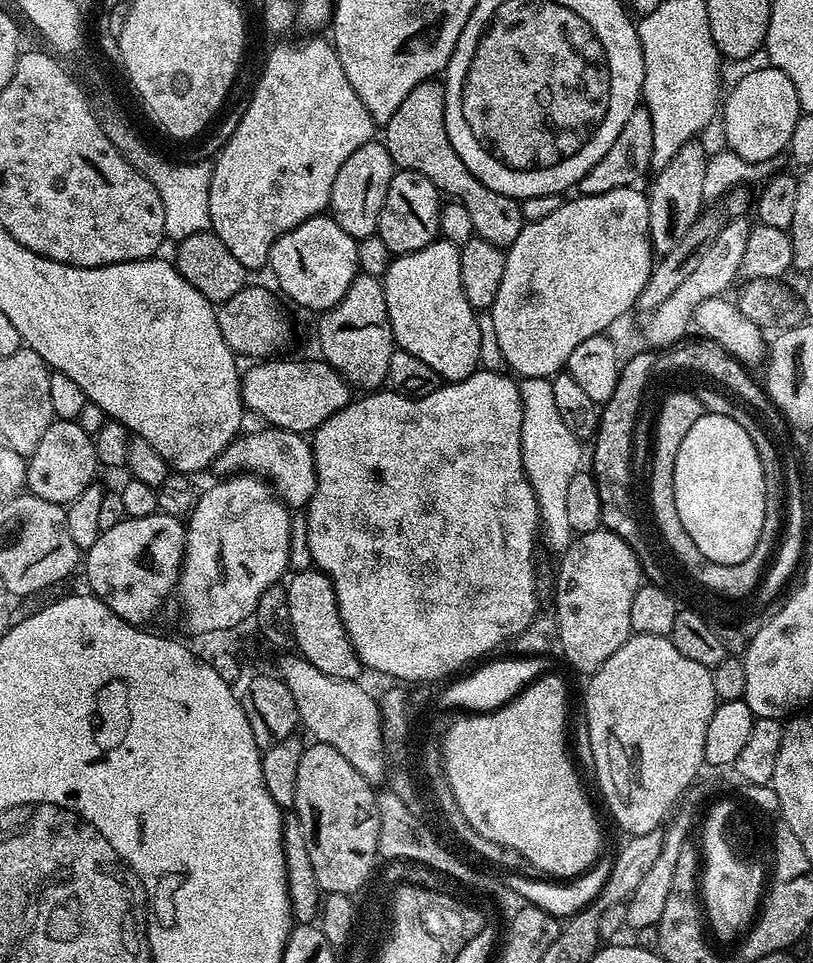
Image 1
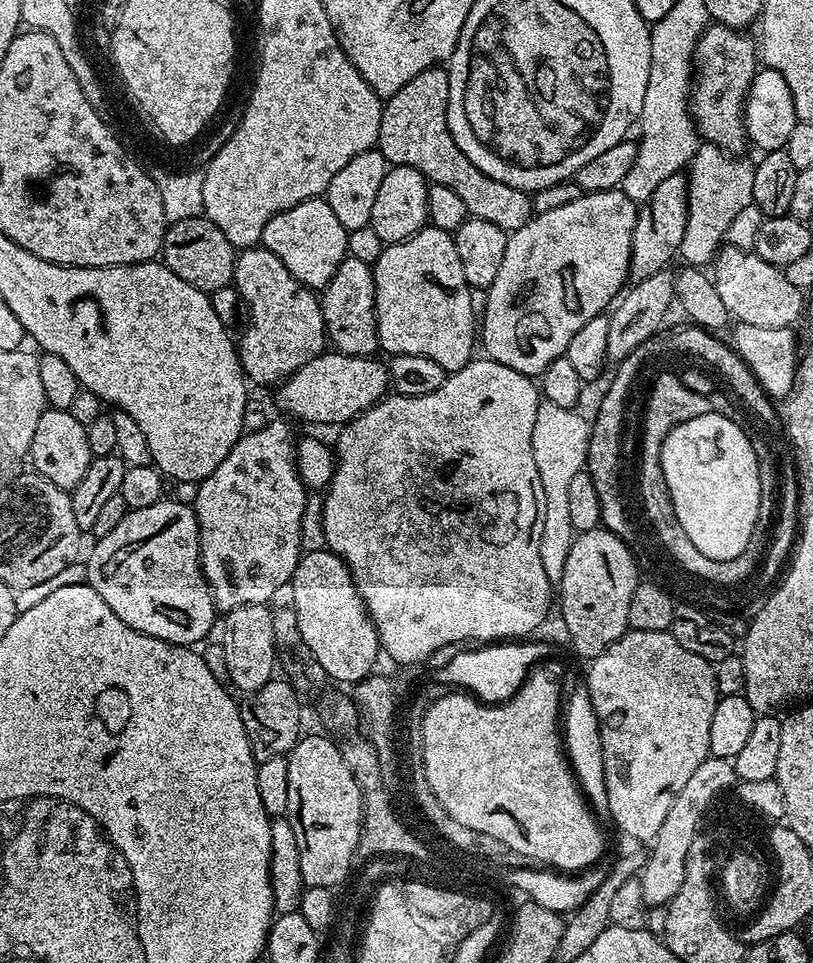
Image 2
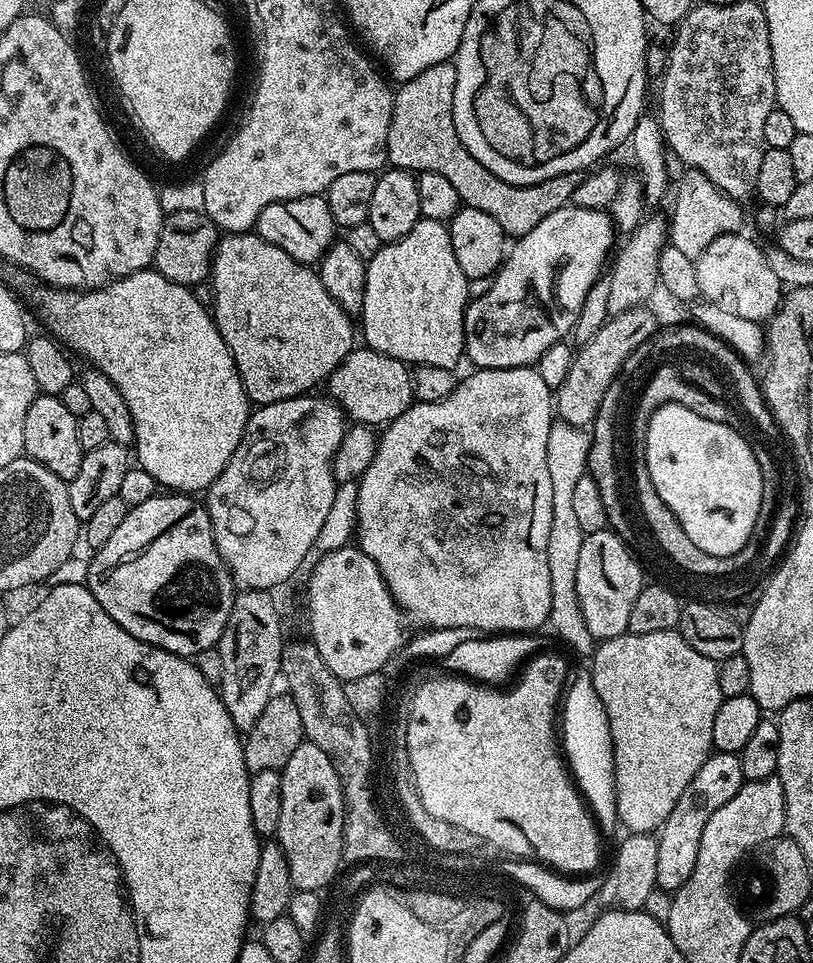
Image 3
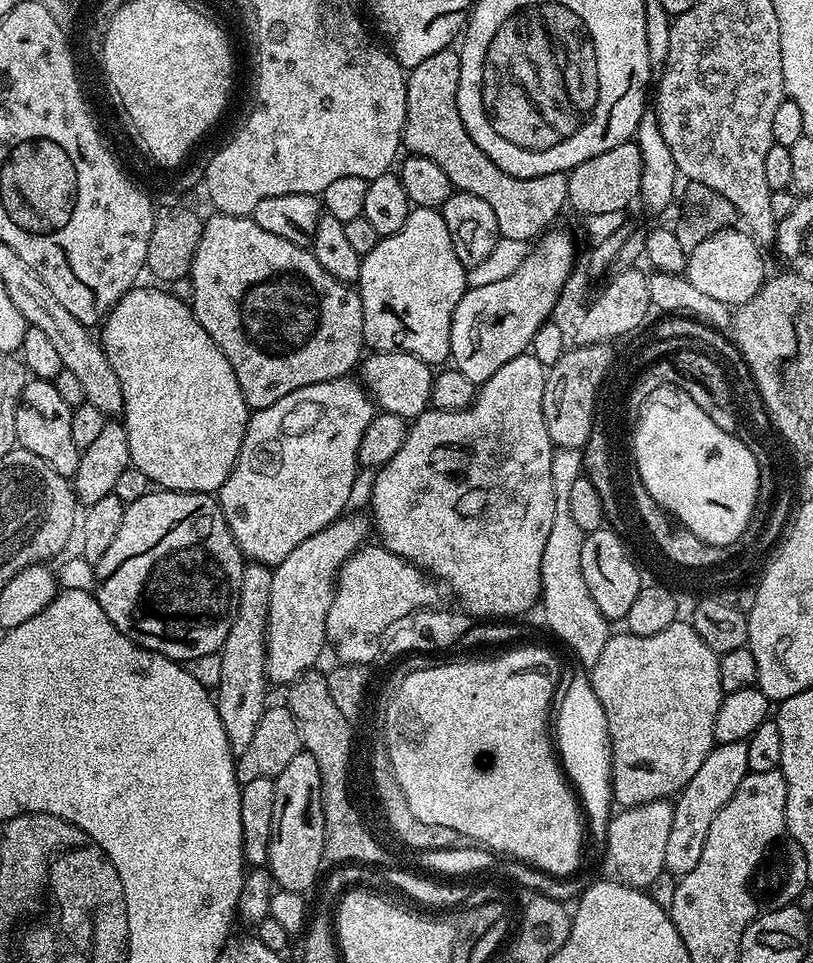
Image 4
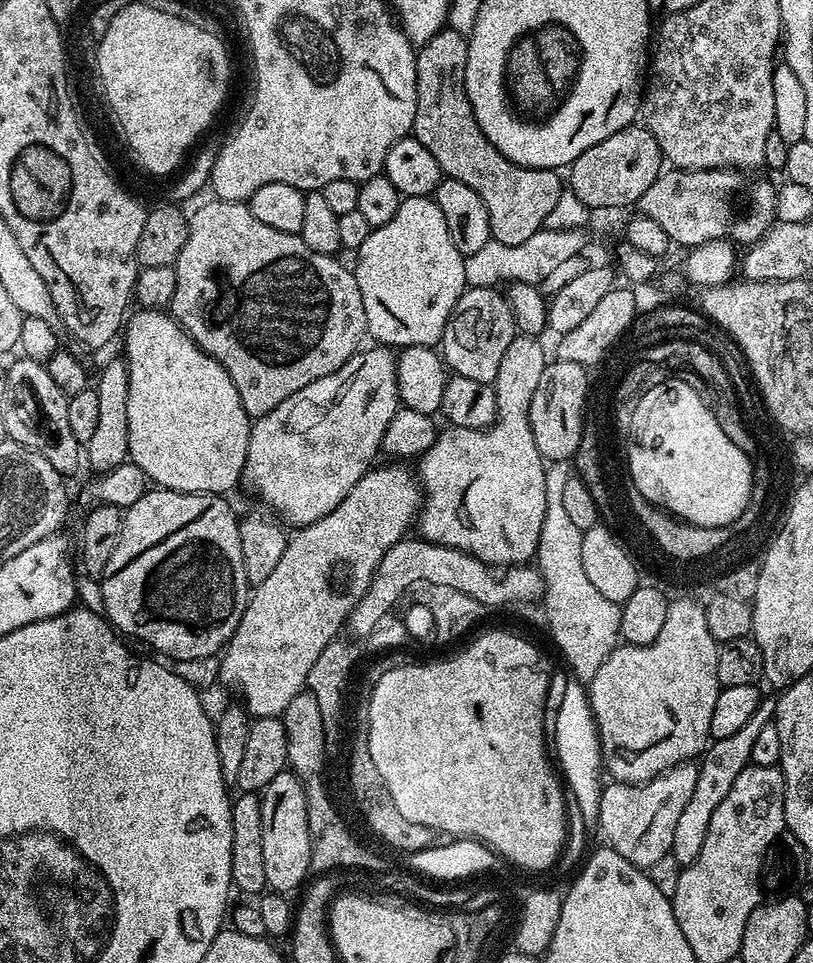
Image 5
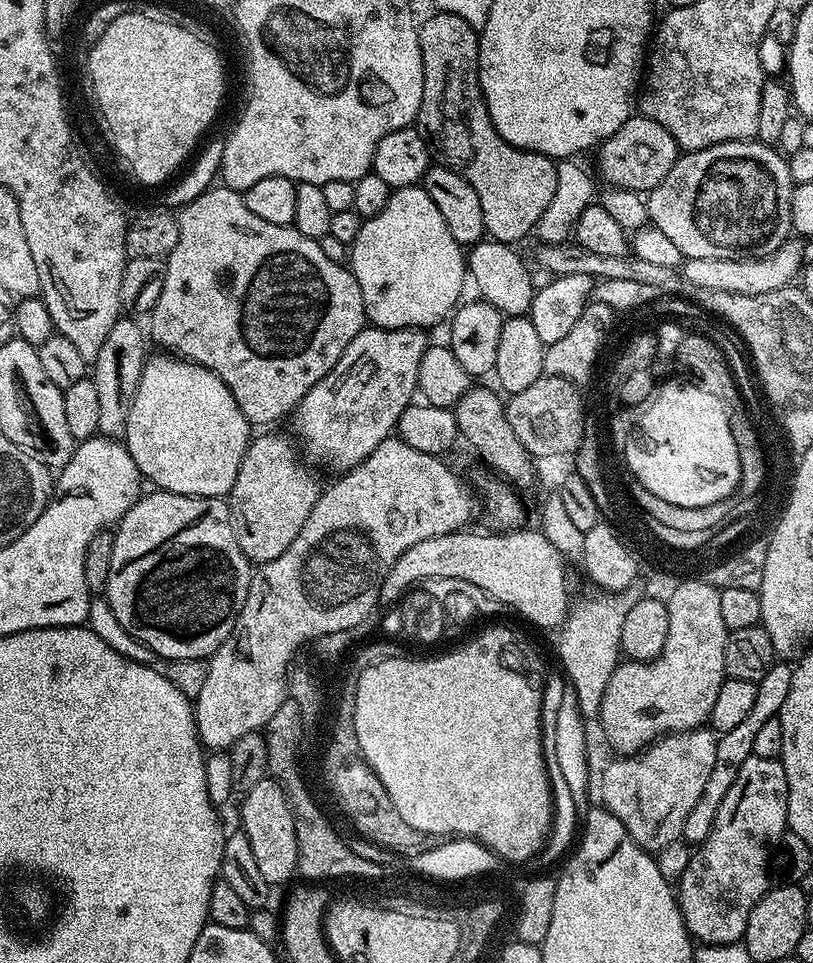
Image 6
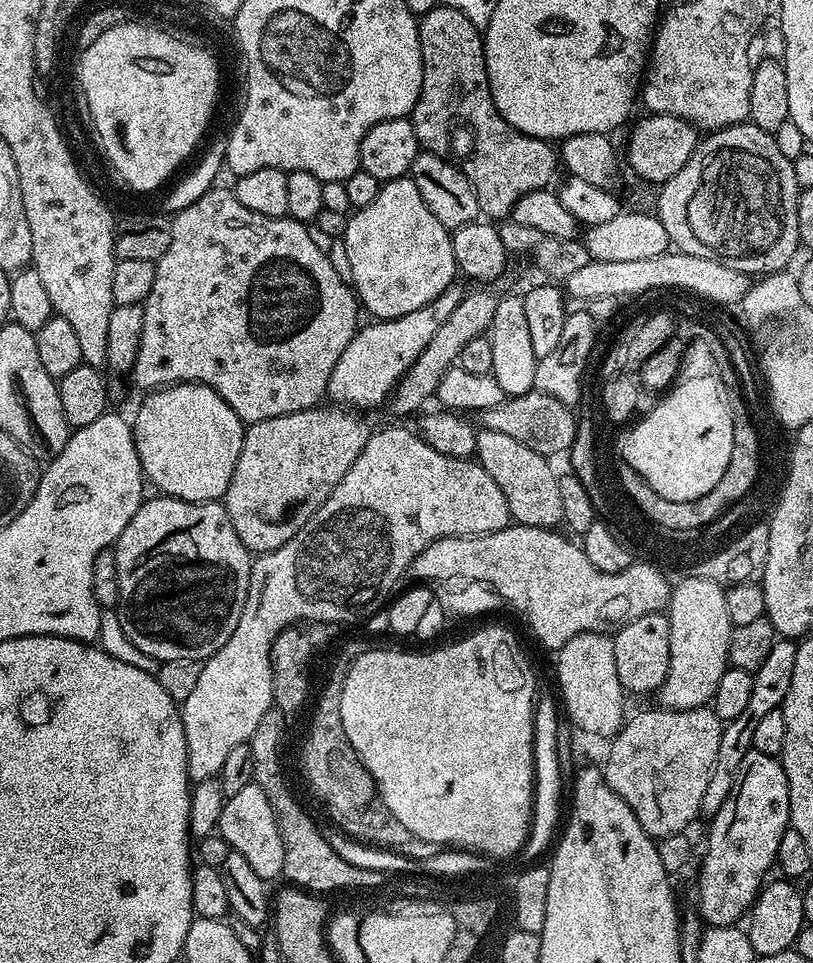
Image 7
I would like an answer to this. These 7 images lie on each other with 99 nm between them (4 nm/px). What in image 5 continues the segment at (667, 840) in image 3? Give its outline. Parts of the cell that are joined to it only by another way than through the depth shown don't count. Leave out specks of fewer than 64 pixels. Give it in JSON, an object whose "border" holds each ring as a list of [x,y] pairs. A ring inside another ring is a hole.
{"border":[[[770,698],[761,699],[758,710],[754,710],[754,715],[742,730],[730,734],[730,738],[712,740],[706,751],[699,757],[698,782],[694,782],[694,794],[690,794],[690,802],[686,802],[682,809],[682,815],[678,818],[678,823],[674,829],[674,842],[672,843],[671,855],[680,865],[693,864],[702,851],[702,842],[706,842],[706,830],[710,830],[710,817],[714,810],[718,810],[718,802],[730,794],[734,786],[734,778],[742,774],[742,770],[752,763],[750,749],[753,748],[757,735],[762,731],[762,726],[773,723],[776,714],[776,700]]]}

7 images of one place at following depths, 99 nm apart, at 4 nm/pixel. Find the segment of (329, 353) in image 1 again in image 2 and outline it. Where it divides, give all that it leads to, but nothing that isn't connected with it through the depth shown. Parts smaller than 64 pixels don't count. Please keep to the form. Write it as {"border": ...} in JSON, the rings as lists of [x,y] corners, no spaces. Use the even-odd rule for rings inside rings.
{"border":[[[345,256],[334,278],[322,289],[320,309],[324,311],[324,331],[331,347],[347,356],[377,355],[380,348],[376,325],[376,287],[372,265],[353,256]]]}

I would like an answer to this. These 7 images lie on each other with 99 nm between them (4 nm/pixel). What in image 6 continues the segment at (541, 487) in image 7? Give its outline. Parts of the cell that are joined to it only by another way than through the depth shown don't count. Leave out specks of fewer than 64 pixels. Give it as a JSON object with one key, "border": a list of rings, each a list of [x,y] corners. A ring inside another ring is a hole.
{"border":[[[473,386],[458,398],[455,406],[456,421],[463,443],[468,443],[490,467],[497,477],[503,478],[517,489],[525,490],[537,483],[534,457],[523,448],[514,436],[513,427],[507,422],[505,401],[492,388]]]}

